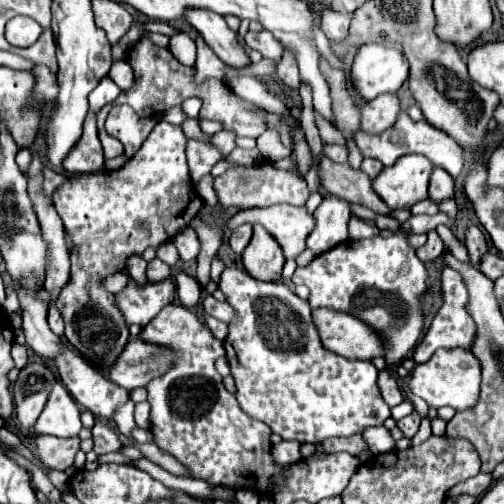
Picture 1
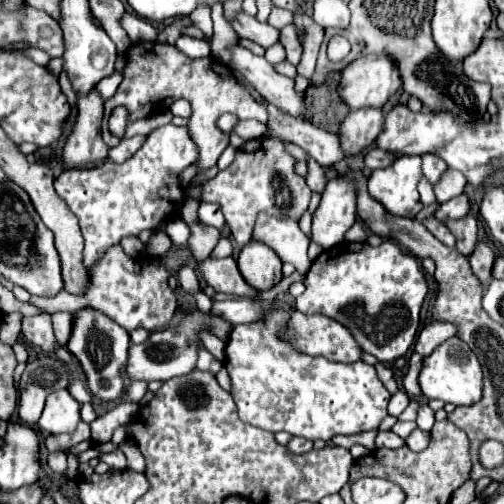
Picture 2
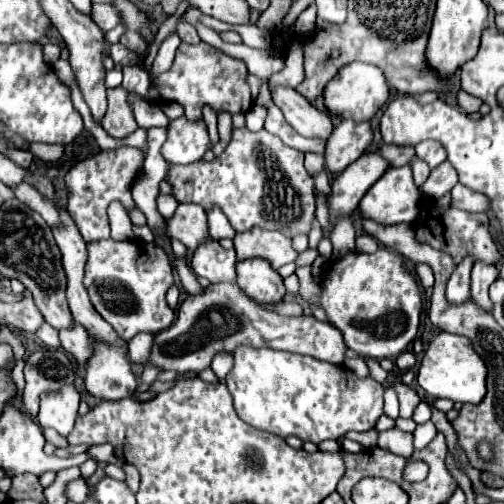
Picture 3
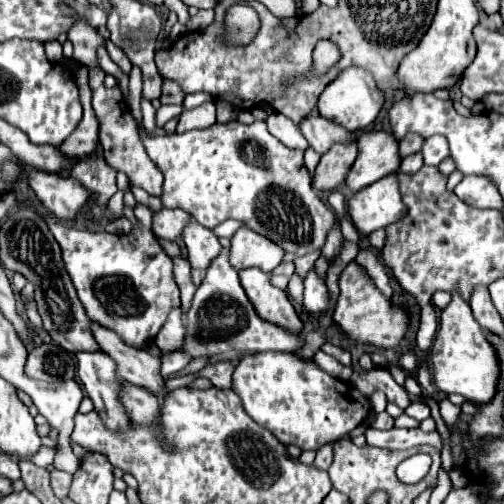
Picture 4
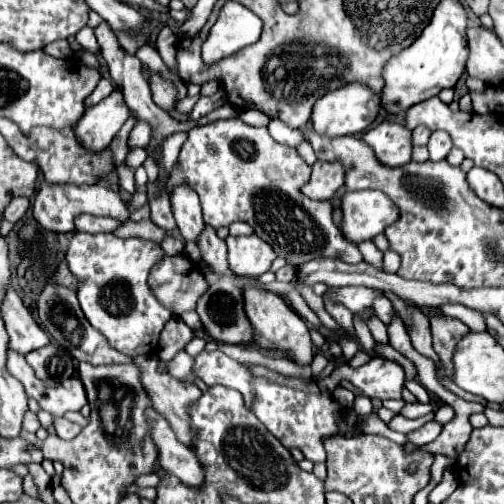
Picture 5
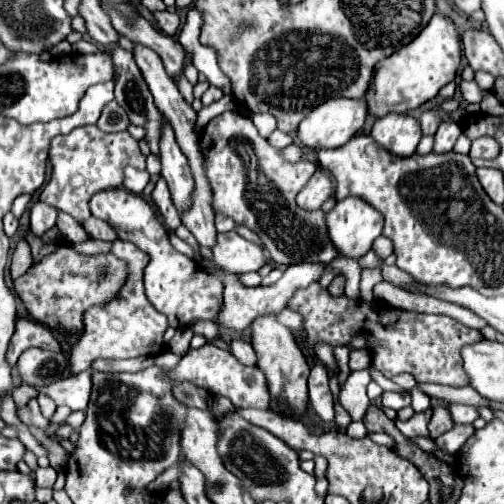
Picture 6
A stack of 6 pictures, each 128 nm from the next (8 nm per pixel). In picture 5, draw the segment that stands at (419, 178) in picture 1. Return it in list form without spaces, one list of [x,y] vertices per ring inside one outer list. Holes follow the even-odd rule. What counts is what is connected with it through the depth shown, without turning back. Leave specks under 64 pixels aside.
[[[380,190],[346,192],[342,198],[342,232],[352,242],[372,240],[400,218],[400,210]]]

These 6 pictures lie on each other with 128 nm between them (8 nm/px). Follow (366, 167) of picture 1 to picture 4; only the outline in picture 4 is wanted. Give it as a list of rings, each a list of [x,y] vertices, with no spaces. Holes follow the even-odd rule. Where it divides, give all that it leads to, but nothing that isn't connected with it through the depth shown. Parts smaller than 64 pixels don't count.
[[[408,134],[404,140],[400,140],[400,158],[406,158],[410,154],[416,154],[420,152],[420,144],[424,142],[422,136],[416,136],[416,134]]]

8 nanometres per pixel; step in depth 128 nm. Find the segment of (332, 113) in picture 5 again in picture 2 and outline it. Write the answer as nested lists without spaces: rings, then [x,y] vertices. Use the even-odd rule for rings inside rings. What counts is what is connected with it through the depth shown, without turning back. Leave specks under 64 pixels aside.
[[[364,54],[360,58],[356,58],[354,62],[350,62],[344,70],[342,70],[342,82],[338,86],[338,94],[340,98],[352,108],[380,108],[388,102],[390,96],[396,94],[396,90],[402,86],[402,78],[398,72],[398,66],[394,64],[394,60],[390,56],[384,54]]]

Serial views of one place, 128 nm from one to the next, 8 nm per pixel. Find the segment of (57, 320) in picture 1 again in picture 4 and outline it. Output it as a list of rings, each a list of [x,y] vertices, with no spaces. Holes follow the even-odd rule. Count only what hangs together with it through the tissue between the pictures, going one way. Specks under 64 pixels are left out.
[[[102,350],[92,352],[76,352],[78,358],[78,376],[84,384],[86,394],[94,402],[94,408],[104,412],[104,422],[112,428],[124,428],[128,424],[128,414],[120,400],[116,400],[116,372],[112,358],[106,356]]]

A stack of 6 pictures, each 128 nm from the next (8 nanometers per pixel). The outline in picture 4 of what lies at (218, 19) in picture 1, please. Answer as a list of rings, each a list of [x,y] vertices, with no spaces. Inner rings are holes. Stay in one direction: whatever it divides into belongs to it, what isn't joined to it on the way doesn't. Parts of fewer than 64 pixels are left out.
[[[308,114],[306,118],[302,118],[300,132],[308,140],[308,144],[320,154],[324,154],[328,150],[328,146],[336,144],[336,140],[348,140],[348,136],[352,136],[346,128],[342,128],[340,124],[328,120],[320,114]]]

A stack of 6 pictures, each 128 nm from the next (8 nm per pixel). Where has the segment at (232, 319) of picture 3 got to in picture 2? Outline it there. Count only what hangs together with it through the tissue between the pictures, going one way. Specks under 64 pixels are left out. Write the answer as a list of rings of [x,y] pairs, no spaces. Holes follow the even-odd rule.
[[[200,310],[190,312],[188,316],[182,318],[182,322],[178,324],[178,328],[166,328],[166,330],[154,330],[150,332],[148,340],[142,344],[132,344],[130,352],[128,352],[128,362],[124,366],[124,376],[132,382],[136,380],[144,380],[144,382],[152,382],[152,380],[170,380],[172,376],[182,376],[184,372],[192,372],[192,368],[196,368],[196,358],[198,358],[198,338],[200,338],[200,326],[208,322],[212,332],[216,336],[220,336],[222,340],[226,340],[232,332],[232,326],[222,320],[220,316],[214,316],[212,312],[206,316]],[[294,312],[284,338],[290,340],[298,350],[302,350],[306,354],[324,356],[324,358],[334,360],[334,362],[358,362],[362,358],[360,344],[354,340],[352,332],[346,326],[342,326],[338,320],[332,320],[332,318],[324,316],[324,314]]]

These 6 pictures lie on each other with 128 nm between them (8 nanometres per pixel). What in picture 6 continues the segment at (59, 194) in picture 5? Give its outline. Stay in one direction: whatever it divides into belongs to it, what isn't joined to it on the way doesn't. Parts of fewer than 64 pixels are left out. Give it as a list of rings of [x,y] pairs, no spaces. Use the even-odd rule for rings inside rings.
[[[110,188],[96,192],[89,201],[89,208],[94,218],[106,220],[118,234],[118,238],[136,244],[140,250],[148,252],[150,262],[144,270],[146,296],[158,312],[168,316],[172,328],[184,328],[196,320],[214,320],[222,304],[222,282],[212,274],[200,270],[200,266],[176,252],[168,242],[166,228],[158,222],[150,204],[146,204],[138,194],[132,194],[124,188]],[[37,200],[30,208],[30,230],[36,236],[42,236],[46,230],[54,228],[58,222],[58,210],[54,206],[42,204],[42,201]]]

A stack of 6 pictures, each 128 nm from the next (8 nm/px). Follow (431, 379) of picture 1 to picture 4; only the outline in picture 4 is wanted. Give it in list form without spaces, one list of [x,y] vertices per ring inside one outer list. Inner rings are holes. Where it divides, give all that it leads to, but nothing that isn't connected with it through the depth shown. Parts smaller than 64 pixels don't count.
[[[452,290],[450,304],[442,310],[440,318],[440,330],[434,338],[434,344],[430,348],[430,368],[432,368],[432,382],[434,386],[444,394],[460,394],[466,400],[486,404],[492,400],[496,392],[496,354],[492,352],[492,346],[484,338],[484,330],[474,320],[470,304],[460,296],[458,290]]]

